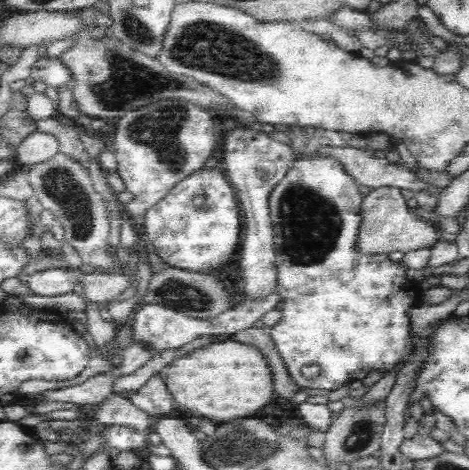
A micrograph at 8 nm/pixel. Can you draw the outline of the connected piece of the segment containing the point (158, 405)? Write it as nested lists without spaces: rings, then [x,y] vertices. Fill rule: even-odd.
[[[152,376],[142,388],[130,393],[126,398],[155,421],[172,412],[171,396],[167,393],[162,376]]]

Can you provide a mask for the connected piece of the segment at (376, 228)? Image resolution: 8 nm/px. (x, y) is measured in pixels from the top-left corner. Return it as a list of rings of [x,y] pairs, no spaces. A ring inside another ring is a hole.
[[[380,187],[363,196],[359,206],[359,226],[353,251],[361,256],[378,256],[390,252],[408,252],[428,248],[438,235],[430,223],[413,215],[412,208],[396,187]]]

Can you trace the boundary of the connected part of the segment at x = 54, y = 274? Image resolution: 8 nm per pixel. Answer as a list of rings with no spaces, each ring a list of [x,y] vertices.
[[[49,268],[30,275],[25,283],[36,296],[68,294],[77,285],[77,275],[64,268]]]

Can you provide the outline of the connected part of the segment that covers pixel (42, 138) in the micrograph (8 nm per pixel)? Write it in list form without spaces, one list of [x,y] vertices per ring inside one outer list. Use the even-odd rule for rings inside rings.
[[[37,130],[24,138],[15,150],[13,158],[18,165],[30,167],[54,158],[60,152],[60,141],[56,135]]]

